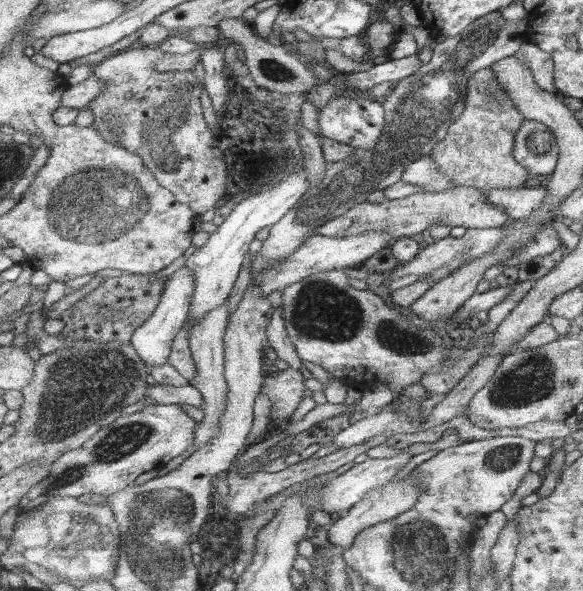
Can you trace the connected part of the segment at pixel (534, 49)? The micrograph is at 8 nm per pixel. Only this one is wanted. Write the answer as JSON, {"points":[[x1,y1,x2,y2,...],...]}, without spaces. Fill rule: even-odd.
{"points":[[525,40,523,47,515,53,515,56,531,68,531,72,535,76,535,83,542,90,549,93,554,93,557,90,554,80,555,64,549,52,541,50,536,44]]}

